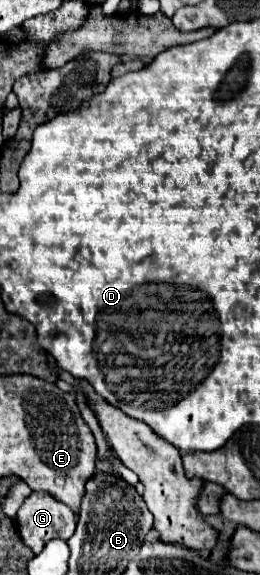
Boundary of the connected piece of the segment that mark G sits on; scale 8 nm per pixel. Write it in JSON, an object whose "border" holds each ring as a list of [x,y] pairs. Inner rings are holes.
{"border":[[[32,493],[16,513],[18,533],[26,547],[36,555],[48,539],[68,539],[76,527],[76,515],[64,503],[58,503],[50,493]]]}

